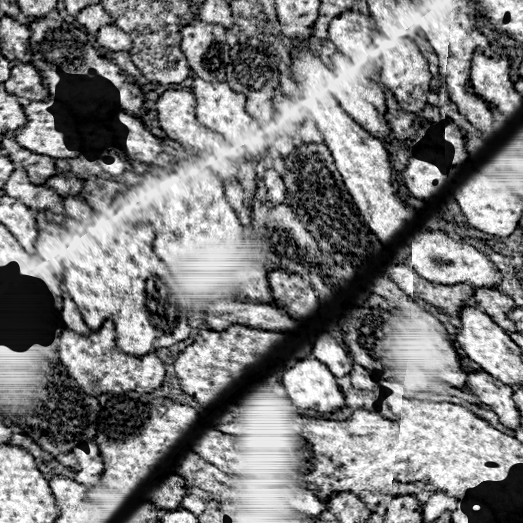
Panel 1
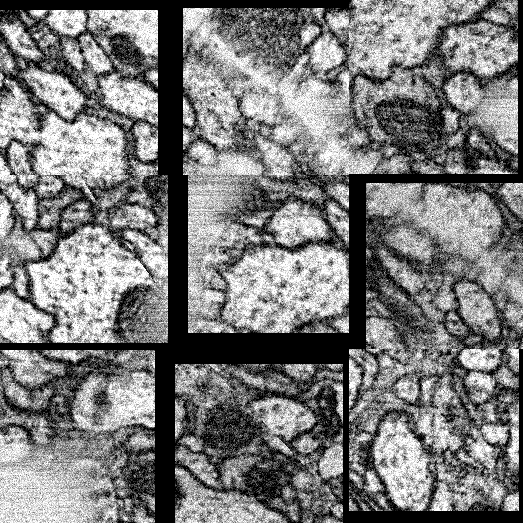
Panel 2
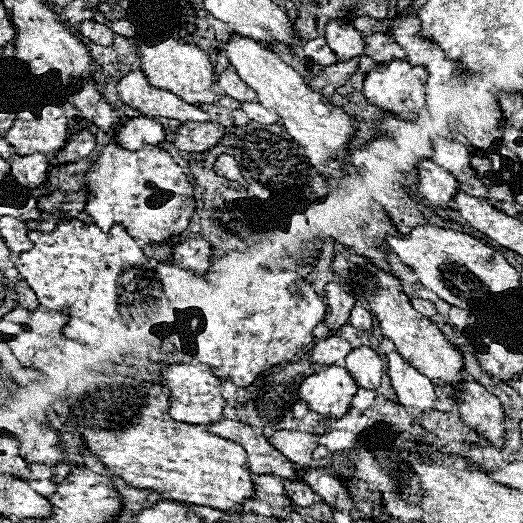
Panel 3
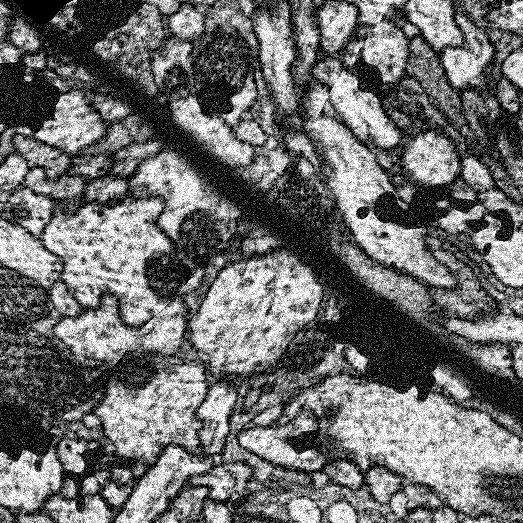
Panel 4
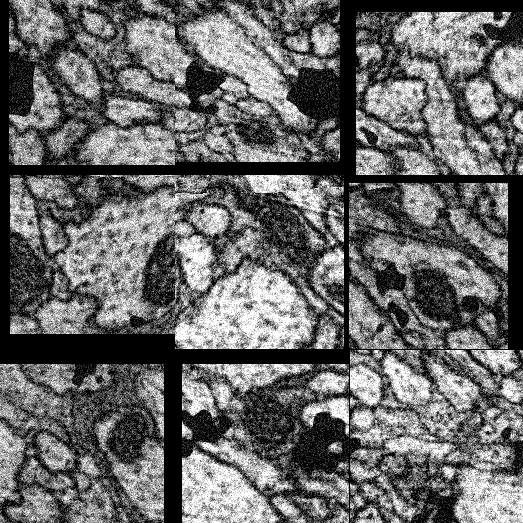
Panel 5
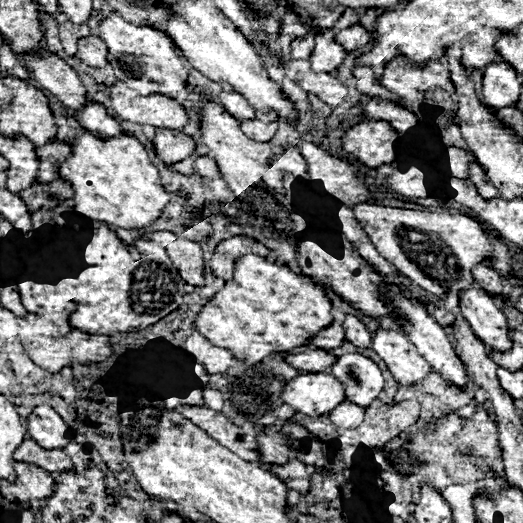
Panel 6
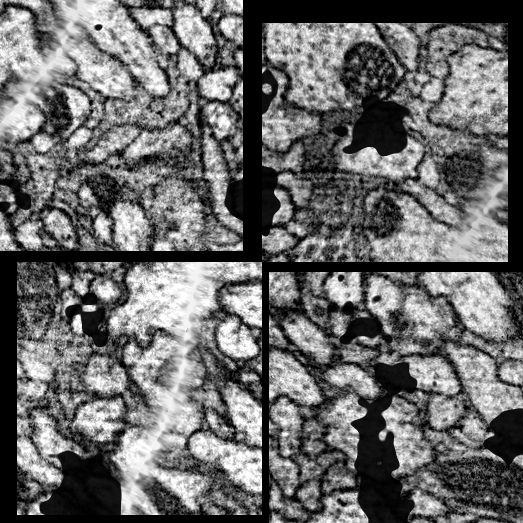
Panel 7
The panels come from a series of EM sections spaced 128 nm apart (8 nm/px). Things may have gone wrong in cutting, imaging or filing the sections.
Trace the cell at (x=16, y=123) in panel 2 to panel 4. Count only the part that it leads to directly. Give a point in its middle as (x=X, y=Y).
(x=69, y=126)

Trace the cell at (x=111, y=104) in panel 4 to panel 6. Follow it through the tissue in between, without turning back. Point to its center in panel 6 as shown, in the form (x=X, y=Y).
(x=51, y=157)

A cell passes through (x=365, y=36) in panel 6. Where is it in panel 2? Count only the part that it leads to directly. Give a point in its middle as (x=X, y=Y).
(x=340, y=23)

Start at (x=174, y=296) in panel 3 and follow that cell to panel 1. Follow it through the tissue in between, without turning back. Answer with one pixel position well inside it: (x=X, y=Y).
(x=264, y=318)

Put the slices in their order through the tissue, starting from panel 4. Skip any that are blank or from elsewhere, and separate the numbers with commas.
4, 1, 3, 5, 6, 7, 2

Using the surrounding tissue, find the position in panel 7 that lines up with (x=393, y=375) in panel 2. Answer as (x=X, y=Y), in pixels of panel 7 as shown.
(x=119, y=111)

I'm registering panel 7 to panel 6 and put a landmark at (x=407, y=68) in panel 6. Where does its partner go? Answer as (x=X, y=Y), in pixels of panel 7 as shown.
(x=143, y=337)

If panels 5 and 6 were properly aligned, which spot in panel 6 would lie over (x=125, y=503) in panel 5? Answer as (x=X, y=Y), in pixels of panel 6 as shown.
(x=133, y=481)

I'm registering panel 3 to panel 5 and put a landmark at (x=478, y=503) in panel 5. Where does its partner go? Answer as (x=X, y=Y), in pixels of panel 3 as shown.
(x=478, y=522)

